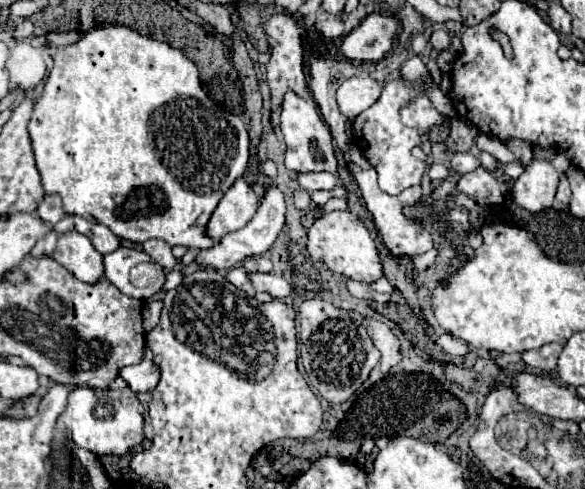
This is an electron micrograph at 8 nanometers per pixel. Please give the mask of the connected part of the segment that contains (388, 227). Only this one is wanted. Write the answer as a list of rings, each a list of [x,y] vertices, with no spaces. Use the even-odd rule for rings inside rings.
[[[350,164],[350,170],[360,186],[360,192],[362,192],[362,198],[366,202],[366,208],[368,212],[374,216],[374,224],[378,226],[380,234],[382,234],[382,240],[386,244],[386,248],[394,254],[394,256],[400,256],[400,254],[408,254],[408,256],[416,256],[416,254],[424,254],[428,252],[434,242],[432,242],[432,236],[430,232],[416,220],[412,220],[410,216],[406,216],[406,208],[414,208],[418,202],[420,202],[420,186],[412,186],[408,190],[404,190],[402,194],[398,196],[390,196],[386,192],[380,192],[378,188],[378,182],[376,182],[376,170],[374,168],[368,168],[368,170],[362,170],[360,166],[356,164]]]

